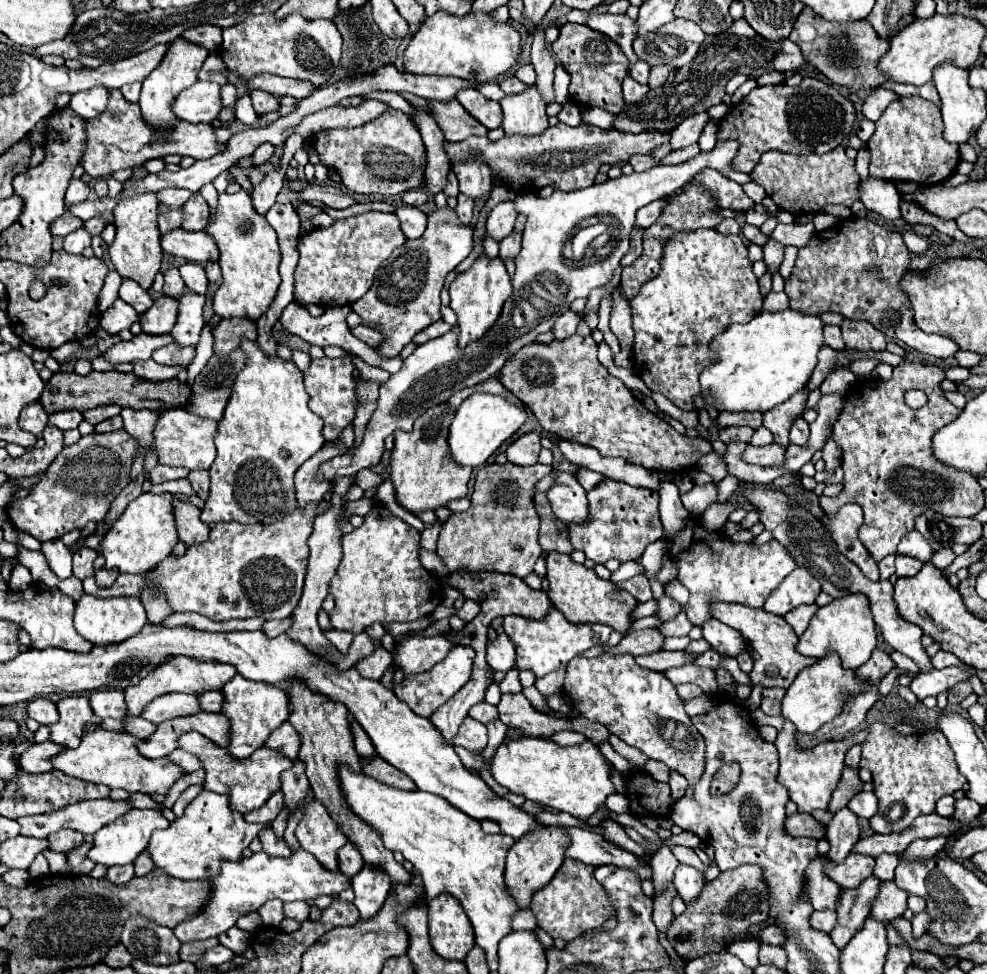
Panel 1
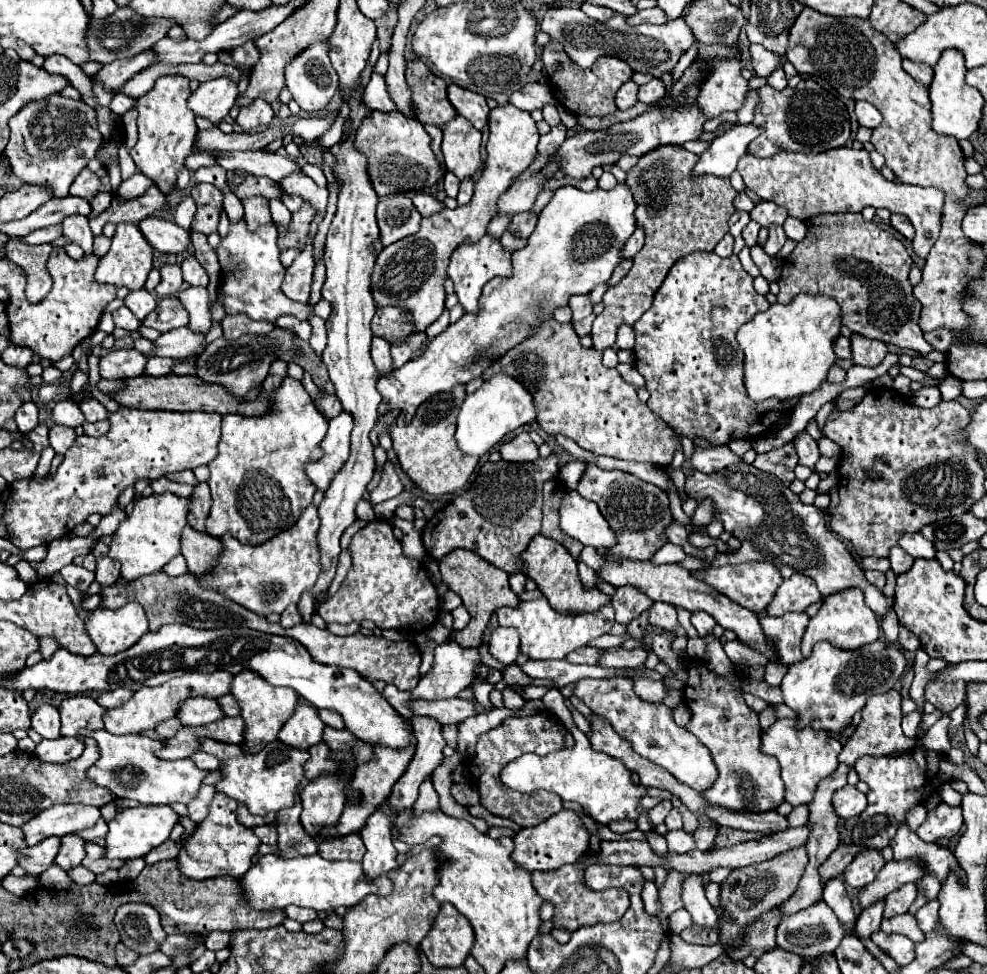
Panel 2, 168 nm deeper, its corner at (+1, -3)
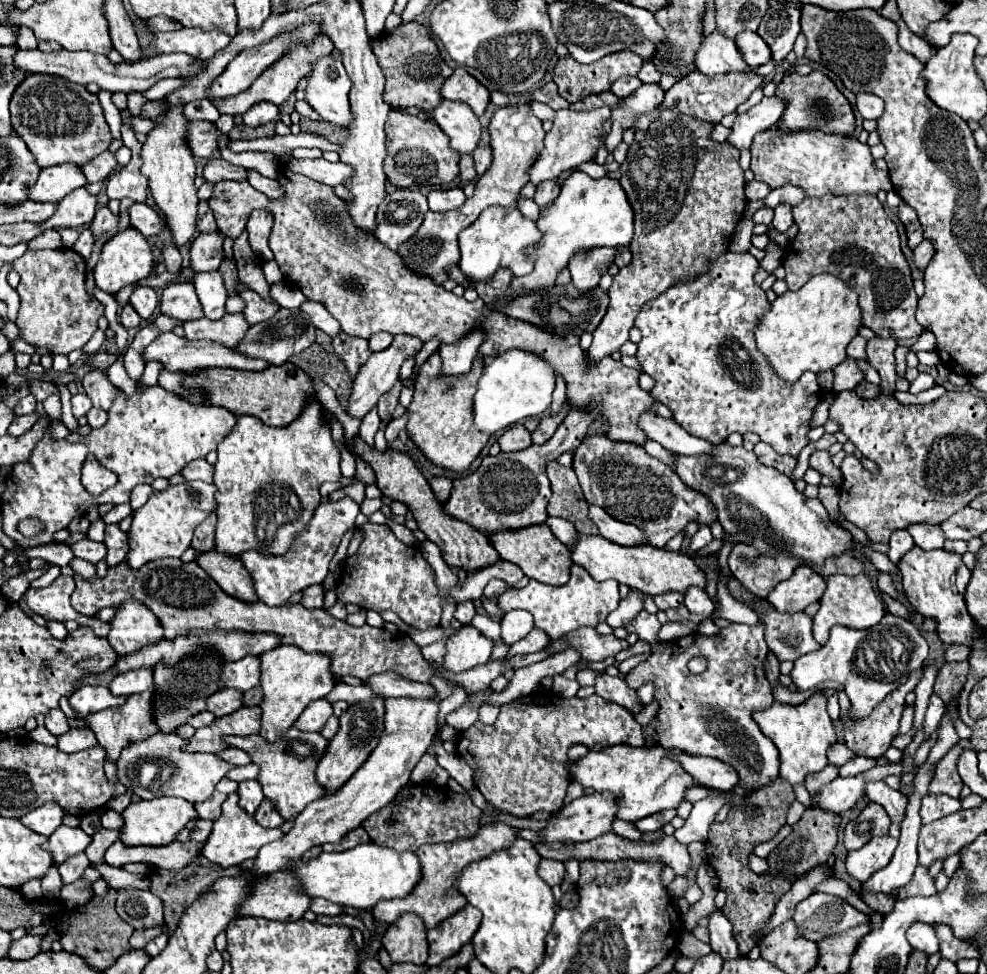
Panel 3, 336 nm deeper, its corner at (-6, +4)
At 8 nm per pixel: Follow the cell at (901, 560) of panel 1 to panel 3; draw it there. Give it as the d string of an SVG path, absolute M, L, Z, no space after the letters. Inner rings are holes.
M894 530L894 534L890 536L890 552L888 558L898 564L898 560L902 558L902 554L906 554L906 550L910 550L914 546L914 540L910 538L908 530Z

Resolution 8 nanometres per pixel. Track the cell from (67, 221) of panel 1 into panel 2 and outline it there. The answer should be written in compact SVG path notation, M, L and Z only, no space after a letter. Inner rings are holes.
M51 225L51 227L43 227L43 229L37 229L29 235L23 237L25 243L31 243L31 245L39 245L39 243L53 243L57 237L61 237L61 229L59 225Z

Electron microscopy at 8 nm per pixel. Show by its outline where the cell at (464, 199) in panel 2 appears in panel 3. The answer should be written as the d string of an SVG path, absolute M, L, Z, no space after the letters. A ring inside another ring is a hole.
M488 144L486 146L478 146L474 150L474 162L476 162L476 172L478 174L484 174L488 170L488 166L492 162L492 150L490 150Z

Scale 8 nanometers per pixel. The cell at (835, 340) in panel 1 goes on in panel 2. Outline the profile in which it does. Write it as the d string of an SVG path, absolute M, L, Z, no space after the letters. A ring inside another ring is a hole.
M839 335L839 337L835 339L835 343L833 343L833 351L835 351L835 355L837 355L839 359L851 359L849 339L843 337L843 335Z

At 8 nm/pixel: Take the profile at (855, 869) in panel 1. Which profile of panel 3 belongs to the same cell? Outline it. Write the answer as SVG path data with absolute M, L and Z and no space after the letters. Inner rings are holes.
M878 836L872 838L866 846L848 852L846 856L848 874L864 884L876 870L880 870L892 860L896 844L898 840L892 836Z

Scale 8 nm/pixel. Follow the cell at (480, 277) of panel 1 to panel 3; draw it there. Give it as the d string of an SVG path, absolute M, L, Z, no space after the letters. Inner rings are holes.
M492 206L458 236L462 254L458 266L474 282L490 280L498 268L510 268L516 276L526 276L534 268L534 258L526 254L526 246L538 246L540 240L542 232L536 228L536 222L522 216L518 208L502 210L500 206Z

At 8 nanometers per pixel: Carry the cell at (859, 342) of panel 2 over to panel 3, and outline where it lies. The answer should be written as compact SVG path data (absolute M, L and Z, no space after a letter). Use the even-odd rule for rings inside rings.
M872 338L868 340L868 362L876 368L880 374L880 392L890 394L894 392L894 380L896 380L896 362L894 362L894 350L896 350L894 338Z

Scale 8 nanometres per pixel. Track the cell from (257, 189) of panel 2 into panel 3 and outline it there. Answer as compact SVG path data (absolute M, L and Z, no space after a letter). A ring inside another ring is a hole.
M222 158L208 160L204 166L202 176L210 182L220 182L220 180L246 180L246 170L242 166L234 166Z

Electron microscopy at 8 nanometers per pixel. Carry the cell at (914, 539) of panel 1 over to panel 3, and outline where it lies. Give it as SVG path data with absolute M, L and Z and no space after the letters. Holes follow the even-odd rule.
M914 524L908 526L908 532L912 534L916 546L920 546L922 550L938 550L944 546L946 540L942 528L936 524Z

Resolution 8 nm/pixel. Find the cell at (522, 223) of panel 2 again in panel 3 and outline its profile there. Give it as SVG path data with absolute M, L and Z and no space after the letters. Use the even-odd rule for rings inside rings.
M554 180L554 182L540 182L540 186L536 188L536 196L534 196L534 202L542 208L542 206L548 206L556 196L560 194L560 182Z

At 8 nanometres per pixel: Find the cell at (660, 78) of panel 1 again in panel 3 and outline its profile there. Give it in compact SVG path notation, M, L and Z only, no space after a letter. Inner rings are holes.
M642 84L630 98L624 98L618 106L614 106L612 132L606 136L608 154L612 154L612 150L620 144L618 132L636 126L642 114L648 114L650 110L662 104L662 98L664 98L664 90L658 84Z

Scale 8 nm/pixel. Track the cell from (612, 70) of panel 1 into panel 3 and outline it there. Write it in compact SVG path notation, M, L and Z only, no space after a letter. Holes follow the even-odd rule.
M622 50L622 52L618 52L618 54L604 56L604 58L600 58L598 62L592 62L592 64L580 64L580 62L576 62L574 58L564 56L564 58L558 60L558 64L556 64L556 68L554 68L554 82L556 82L562 98L566 98L568 102L578 102L578 100L584 98L584 96L608 92L608 90L610 90L610 84L612 84L614 80L618 80L620 76L626 76L626 74L628 74L628 76L636 76L636 74L640 72L642 64L644 64L644 60L642 60L638 54L630 52L630 50Z

